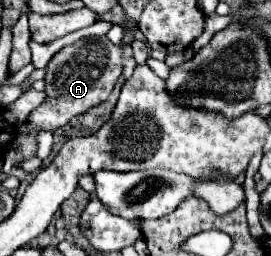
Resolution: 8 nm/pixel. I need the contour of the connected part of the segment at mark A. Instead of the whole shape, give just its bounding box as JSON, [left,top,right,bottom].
[16,36,122,134]

